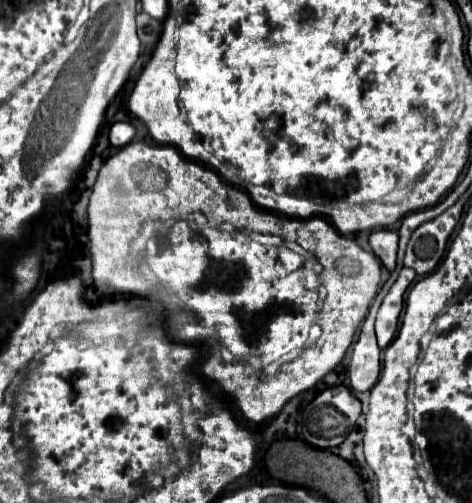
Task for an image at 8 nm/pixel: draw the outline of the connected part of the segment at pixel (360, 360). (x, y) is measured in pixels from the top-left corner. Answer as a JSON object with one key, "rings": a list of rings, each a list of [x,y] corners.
{"rings":[[[386,287],[380,291],[380,295],[376,297],[376,301],[370,307],[370,313],[362,325],[360,337],[354,345],[354,353],[352,353],[352,361],[348,367],[350,373],[350,389],[354,393],[362,393],[374,387],[374,383],[378,381],[380,375],[380,347],[376,343],[376,335],[374,335],[374,319],[378,313],[378,307],[382,303]]]}

